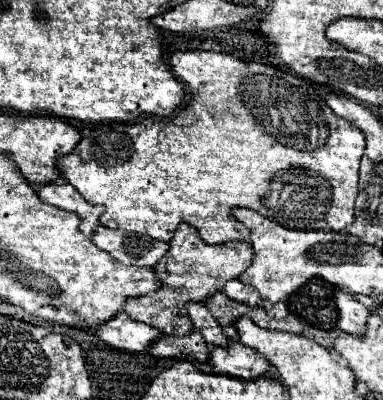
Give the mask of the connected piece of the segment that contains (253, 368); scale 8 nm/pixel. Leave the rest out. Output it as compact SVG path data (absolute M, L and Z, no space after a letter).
M230 342L228 348L214 348L210 354L210 364L218 374L234 378L260 378L268 372L270 362L258 350L244 346L242 342Z

